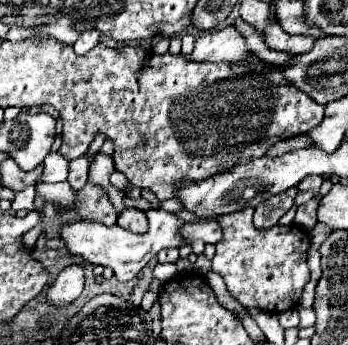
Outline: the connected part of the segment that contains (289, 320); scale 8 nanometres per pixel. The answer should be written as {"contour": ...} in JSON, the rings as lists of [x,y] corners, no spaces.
{"contour":[[[293,308],[285,312],[280,312],[277,316],[281,328],[293,328],[299,324],[299,312]]]}

